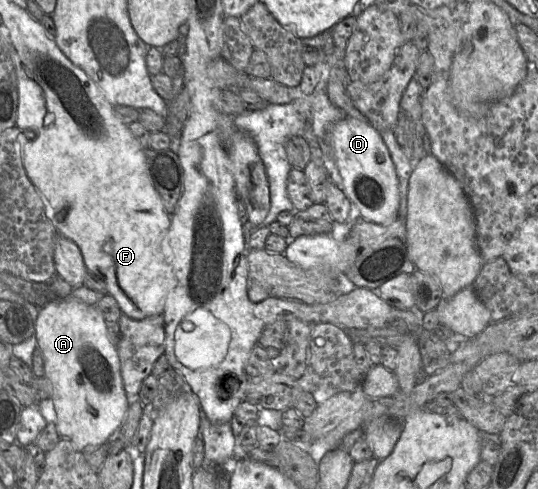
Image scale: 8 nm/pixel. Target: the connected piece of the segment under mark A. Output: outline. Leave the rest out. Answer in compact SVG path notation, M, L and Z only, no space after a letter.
M68 297L61 300L54 300L40 308L35 324L35 337L37 347L41 350L44 361L44 376L49 380L52 386L52 395L50 397L50 408L52 409L54 416L54 423L61 439L70 440L74 446L81 450L91 450L99 445L105 444L109 437L121 426L127 409L128 399L124 390L122 375L120 371L120 360L116 346L113 345L108 337L107 322L103 318L100 310L95 305L88 305L83 301Z

